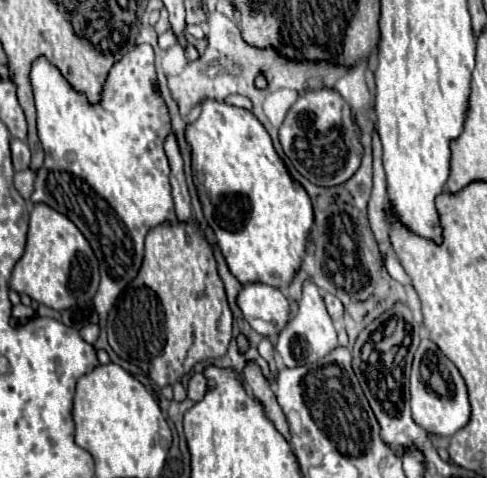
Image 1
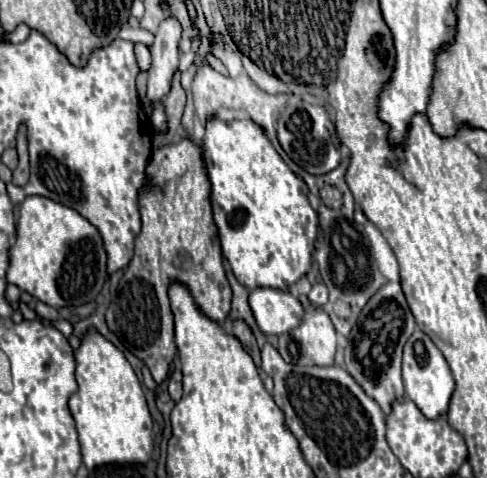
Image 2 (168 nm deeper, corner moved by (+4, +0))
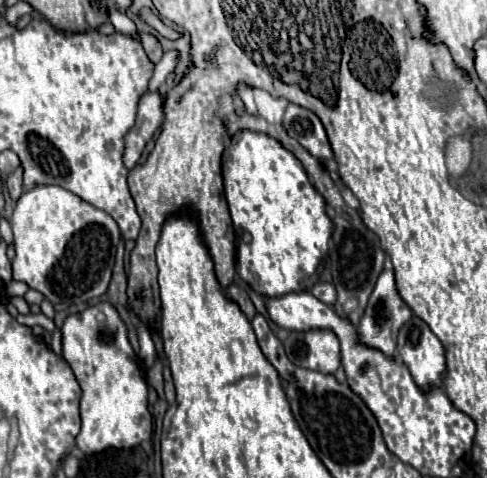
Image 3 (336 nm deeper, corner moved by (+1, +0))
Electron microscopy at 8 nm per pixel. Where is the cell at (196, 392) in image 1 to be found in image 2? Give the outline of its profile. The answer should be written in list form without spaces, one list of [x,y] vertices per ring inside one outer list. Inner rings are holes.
[[[174,362],[170,378],[168,378],[168,392],[172,396],[174,402],[178,402],[182,398],[182,374],[180,374],[180,364]]]

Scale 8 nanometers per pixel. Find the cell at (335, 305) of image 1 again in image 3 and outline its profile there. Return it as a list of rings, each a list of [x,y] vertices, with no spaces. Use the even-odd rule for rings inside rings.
[[[319,282],[311,288],[311,294],[315,294],[321,302],[325,304],[335,304],[337,296],[335,296],[335,286],[333,284],[327,284],[327,282]]]

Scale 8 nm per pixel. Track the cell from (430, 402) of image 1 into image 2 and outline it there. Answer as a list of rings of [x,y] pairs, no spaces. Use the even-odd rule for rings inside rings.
[[[416,330],[408,344],[404,346],[404,364],[402,364],[402,378],[404,378],[404,388],[406,388],[406,396],[418,406],[418,410],[430,418],[430,420],[438,420],[440,416],[446,416],[448,412],[448,406],[450,406],[450,398],[454,394],[454,378],[452,378],[452,372],[442,356],[442,352],[434,346],[434,342],[422,332],[422,330]],[[416,344],[424,344],[424,350],[426,350],[426,360],[420,364],[416,352],[414,352],[414,346]]]

